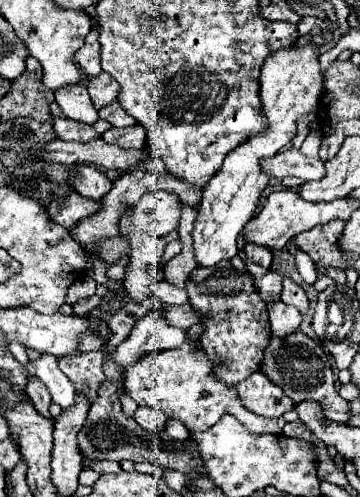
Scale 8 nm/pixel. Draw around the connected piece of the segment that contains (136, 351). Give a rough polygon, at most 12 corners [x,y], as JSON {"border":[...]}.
{"border":[[159,306],[137,320],[109,358],[125,370],[147,352],[181,346],[185,330]]}

